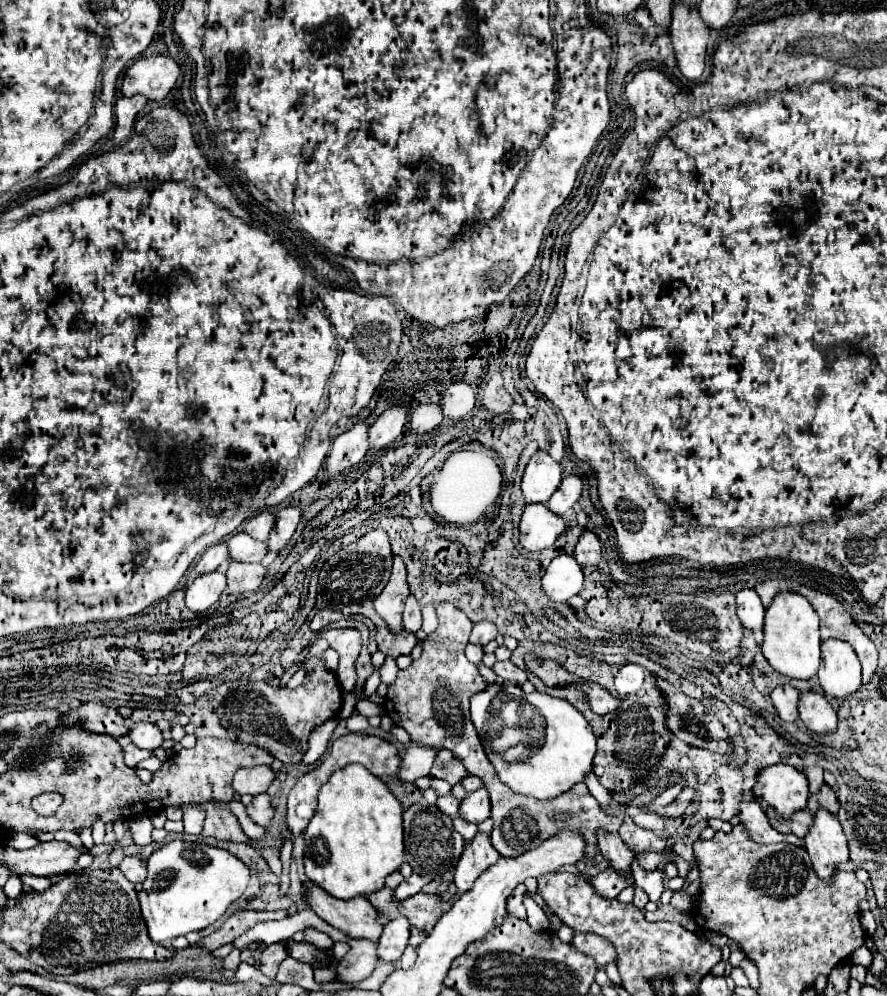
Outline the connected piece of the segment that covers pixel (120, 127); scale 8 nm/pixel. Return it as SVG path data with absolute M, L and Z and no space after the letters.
M119 98L117 104L115 104L115 114L117 114L117 130L113 134L113 144L119 146L121 142L125 142L131 132L133 132L133 124L135 124L135 118L137 114L145 108L147 104L147 98Z

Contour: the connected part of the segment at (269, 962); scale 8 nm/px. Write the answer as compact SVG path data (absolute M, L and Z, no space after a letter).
M271 944L271 946L267 946L267 948L263 950L263 954L261 954L261 960L259 960L261 972L263 972L267 978L275 978L277 966L279 966L279 962L281 962L285 956L287 956L287 954L285 954L283 944Z

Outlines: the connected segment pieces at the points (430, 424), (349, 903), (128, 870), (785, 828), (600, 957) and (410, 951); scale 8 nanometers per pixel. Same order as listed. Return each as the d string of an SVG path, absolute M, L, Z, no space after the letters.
M419 404L409 414L411 430L415 431L418 423L424 425L424 433L432 432L443 420L443 415L439 404Z
M303 878L303 886L305 902L319 918L329 922L337 930L349 934L351 938L367 938L373 942L379 940L383 928L377 924L375 908L365 896L339 900L331 894L325 894L325 890L313 886L309 878Z
M133 856L123 858L121 864L119 864L119 870L125 874L125 878L131 884L143 882L147 878L147 866L145 866L145 862L141 858L133 858Z
M765 810L765 812L769 814L769 822L771 822L779 832L783 832L783 834L791 832L791 834L795 834L795 836L799 836L799 838L805 838L805 834L807 834L807 830L809 830L809 824L811 824L811 820L813 820L813 816L811 816L807 810L801 810L801 812L793 814L793 818L789 818L789 822L777 822L777 818L773 818L773 810Z
M577 932L573 938L573 946L583 954L593 956L599 966L605 966L609 962L617 962L617 952L613 950L611 942L607 938L601 938L599 934Z
M408 945L403 953L403 956L401 956L399 960L399 967L405 970L409 969L415 964L416 959L417 953L415 949L412 946Z

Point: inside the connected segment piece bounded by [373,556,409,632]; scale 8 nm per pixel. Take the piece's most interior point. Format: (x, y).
(389, 604)

